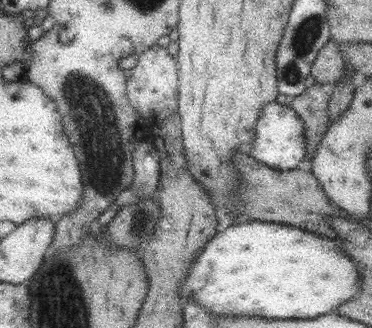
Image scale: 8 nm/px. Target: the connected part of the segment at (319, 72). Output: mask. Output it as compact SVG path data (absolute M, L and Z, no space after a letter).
M328 40L318 51L310 68L310 75L319 84L331 86L345 76L345 61L338 53L338 44Z

